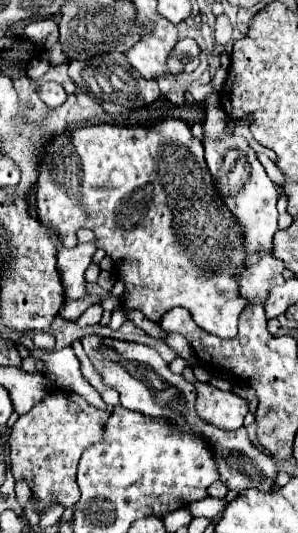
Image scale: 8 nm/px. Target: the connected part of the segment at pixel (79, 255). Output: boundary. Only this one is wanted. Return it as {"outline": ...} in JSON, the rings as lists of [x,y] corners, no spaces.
{"outline":[[[61,242],[61,249],[57,252],[57,270],[61,274],[65,294],[69,298],[85,298],[85,268],[91,264],[95,254],[95,244],[79,244],[75,248],[67,248]]]}

